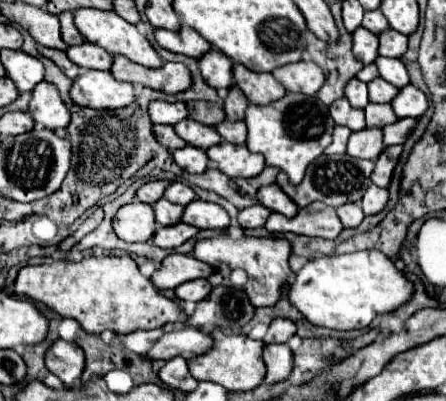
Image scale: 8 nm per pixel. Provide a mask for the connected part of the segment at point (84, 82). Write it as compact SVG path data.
M85 70L73 82L71 98L79 106L87 106L95 110L115 110L133 104L137 92L133 84L117 82L111 72Z

